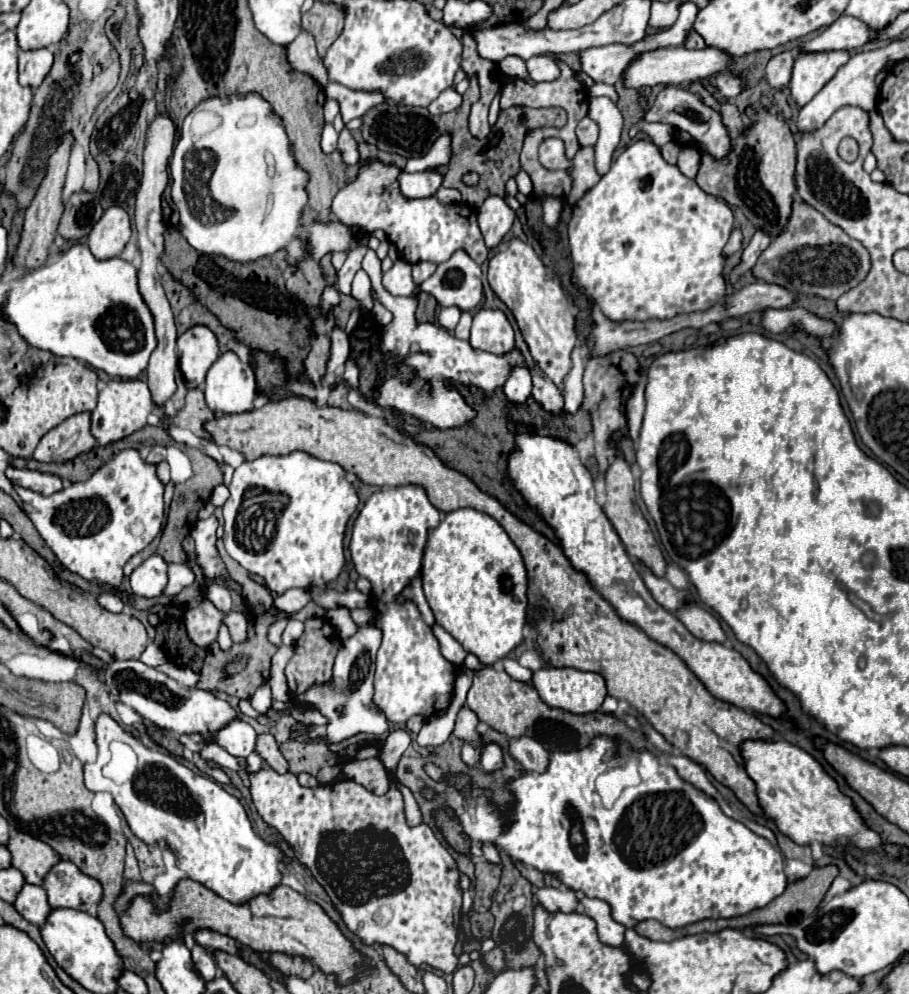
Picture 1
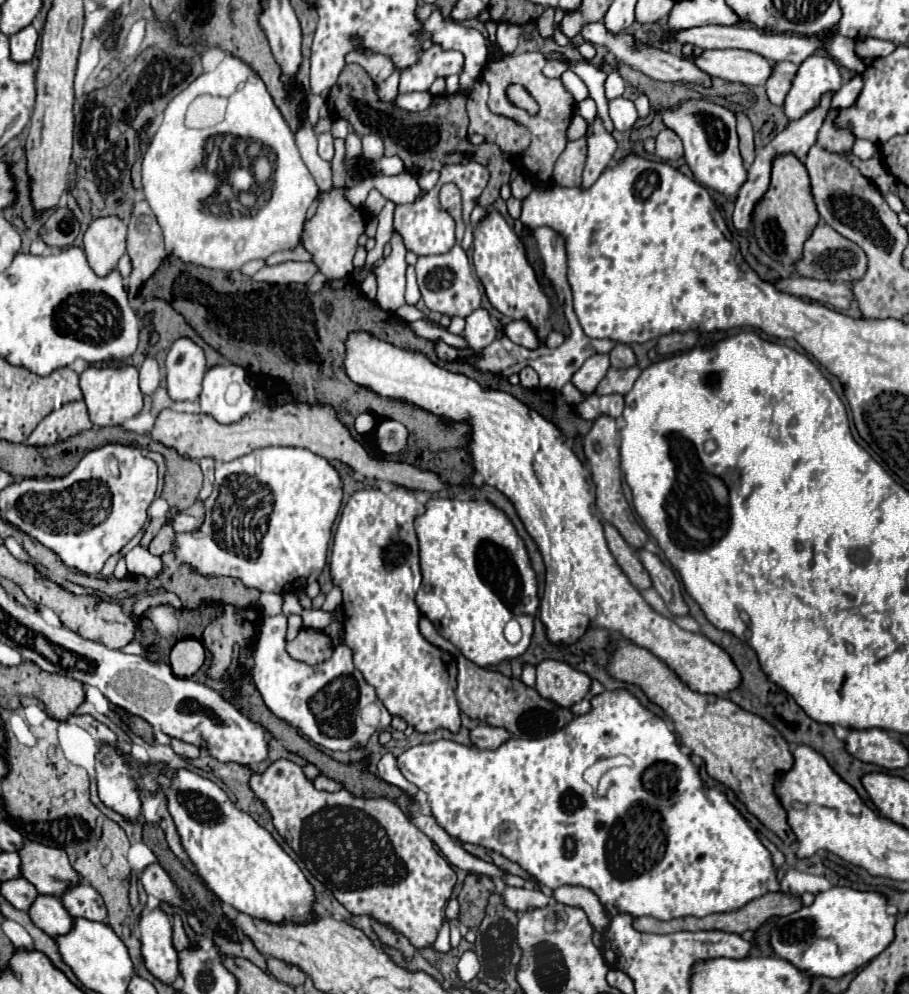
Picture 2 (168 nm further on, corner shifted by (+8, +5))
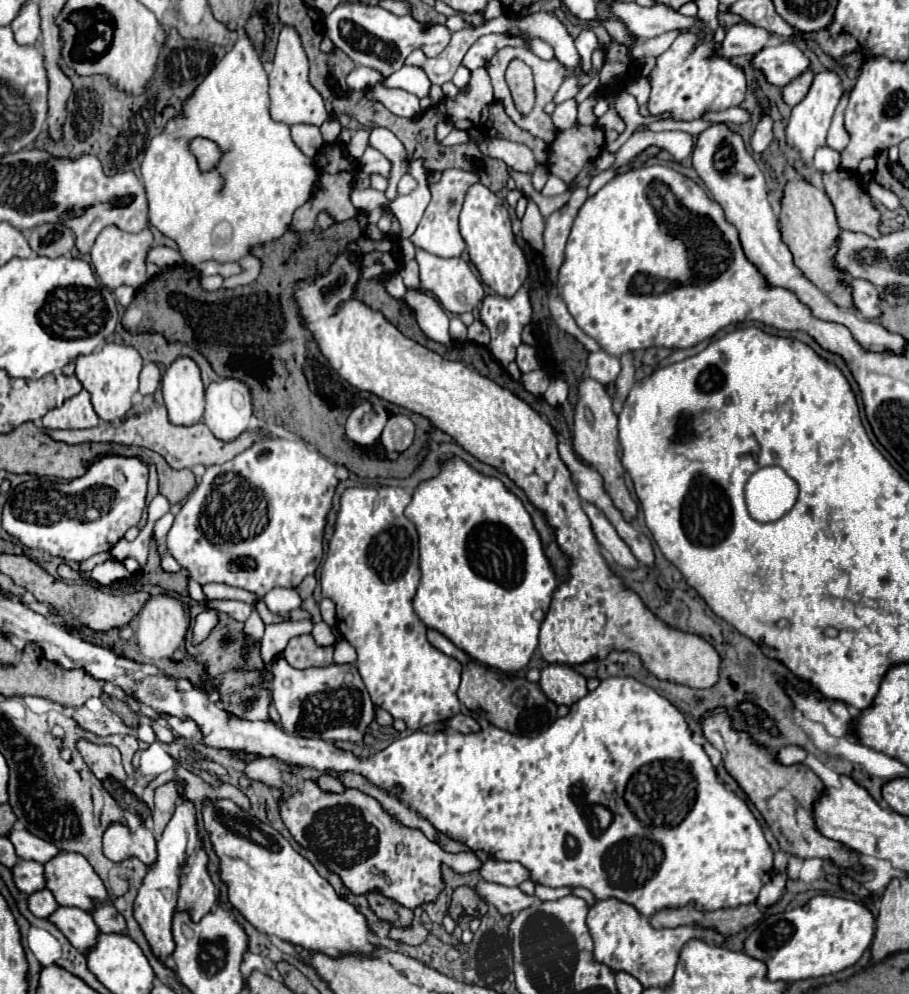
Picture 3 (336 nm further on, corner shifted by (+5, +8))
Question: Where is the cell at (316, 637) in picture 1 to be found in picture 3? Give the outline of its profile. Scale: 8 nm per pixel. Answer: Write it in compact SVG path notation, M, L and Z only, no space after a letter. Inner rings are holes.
M311 634L291 638L283 654L295 668L329 666L333 662L333 646L319 646Z

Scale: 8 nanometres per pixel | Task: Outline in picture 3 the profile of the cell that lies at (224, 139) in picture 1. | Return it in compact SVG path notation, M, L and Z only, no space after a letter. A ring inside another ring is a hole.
M239 32L239 40L235 42L233 50L227 52L223 56L223 60L207 74L207 78L193 90L193 94L183 100L183 106L181 106L181 112L173 118L169 118L165 130L161 134L157 134L155 138L151 138L147 150L145 150L145 158L143 158L143 164L141 164L141 176L143 176L143 186L145 186L145 192L147 192L147 202L149 202L149 220L151 224L163 232L167 238L175 240L177 246L179 246L179 256L183 258L185 264L191 264L191 266L197 266L197 264L203 264L207 260L213 260L213 262L219 262L219 264L229 264L229 262L239 262L241 258L245 258L247 254L251 254L253 248L257 246L263 246L267 242L273 242L277 238L281 238L289 228L291 228L291 220L293 220L293 214L297 208L301 208L313 194L315 190L315 182L319 178L319 170L317 166L313 164L313 158L307 158L293 142L291 138L291 130L285 122L275 122L271 116L269 116L269 78L267 78L267 72L259 60L259 54L255 52L251 40L247 38L245 32ZM195 138L207 138L211 142L215 142L221 150L221 160L217 166L213 166L211 170L201 170L199 168L199 162L197 158L191 154L189 146Z

